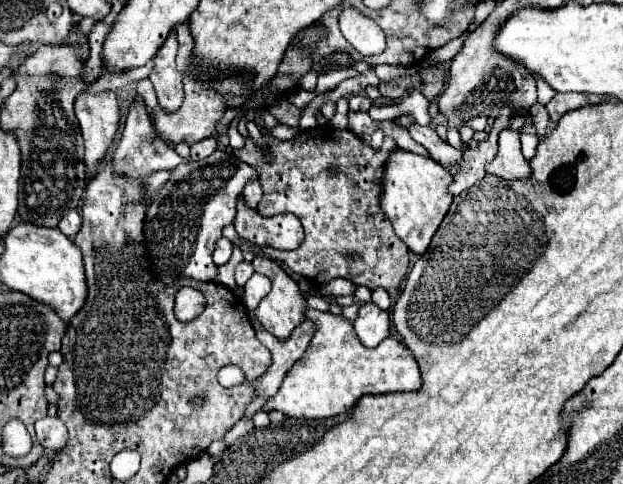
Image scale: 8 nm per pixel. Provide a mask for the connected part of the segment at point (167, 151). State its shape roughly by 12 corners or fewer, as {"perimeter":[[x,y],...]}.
{"perimeter":[[138,96],[110,160],[128,178],[188,160],[156,136]]}

